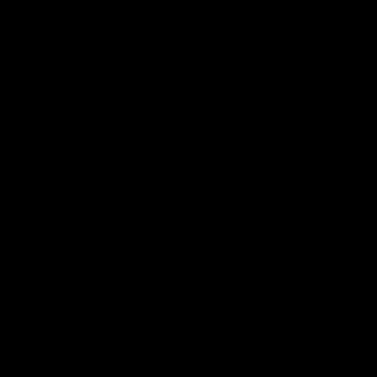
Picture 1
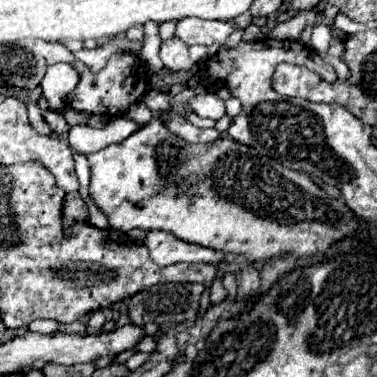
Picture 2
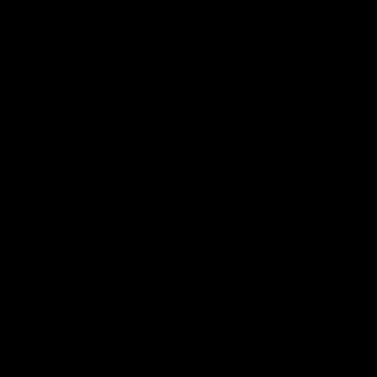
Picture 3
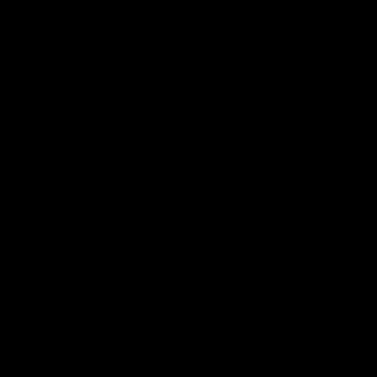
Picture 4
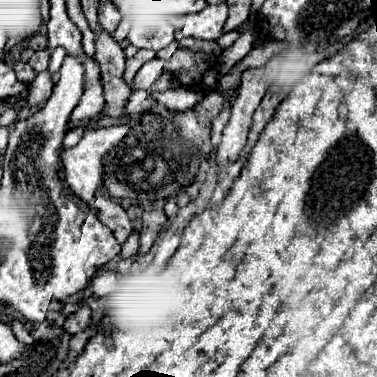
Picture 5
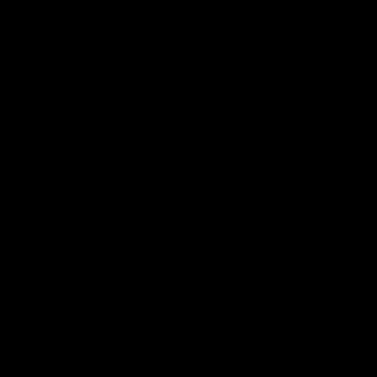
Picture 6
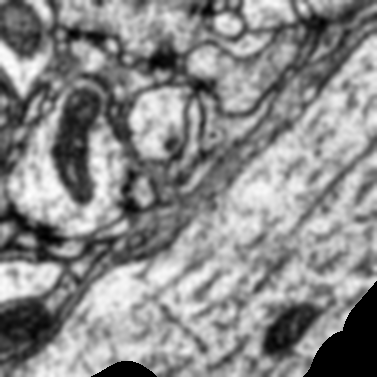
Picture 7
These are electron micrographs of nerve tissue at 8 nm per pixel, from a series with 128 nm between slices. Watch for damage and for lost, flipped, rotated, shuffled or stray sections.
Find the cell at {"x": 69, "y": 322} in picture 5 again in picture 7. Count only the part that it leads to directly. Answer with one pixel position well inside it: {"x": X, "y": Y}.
{"x": 82, "y": 266}

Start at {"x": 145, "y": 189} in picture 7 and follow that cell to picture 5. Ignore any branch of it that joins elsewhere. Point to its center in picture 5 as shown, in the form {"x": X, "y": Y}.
{"x": 113, "y": 216}

